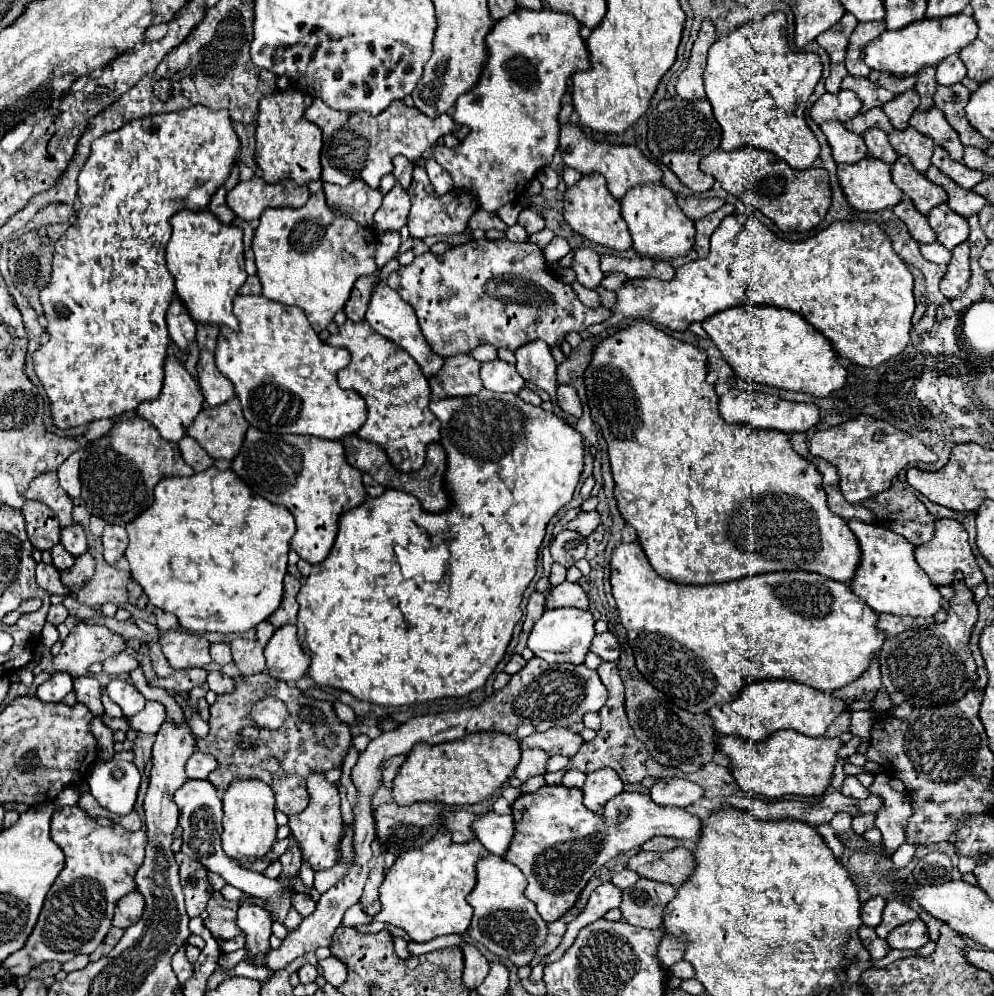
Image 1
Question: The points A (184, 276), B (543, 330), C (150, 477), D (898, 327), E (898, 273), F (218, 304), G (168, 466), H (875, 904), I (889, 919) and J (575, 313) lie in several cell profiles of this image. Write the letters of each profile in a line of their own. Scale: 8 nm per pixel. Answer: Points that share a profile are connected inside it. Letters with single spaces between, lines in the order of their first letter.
A F
B J
C G
D E
H
I

